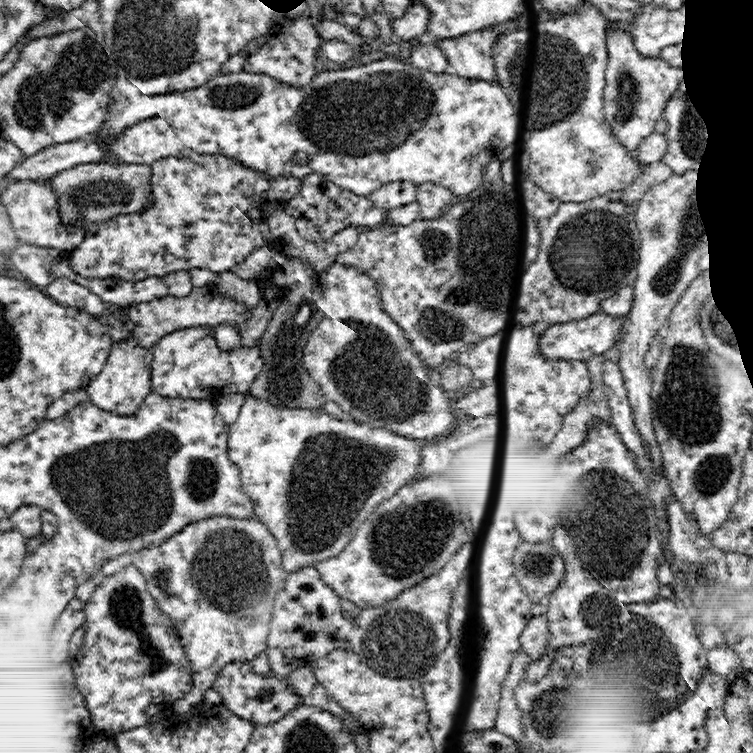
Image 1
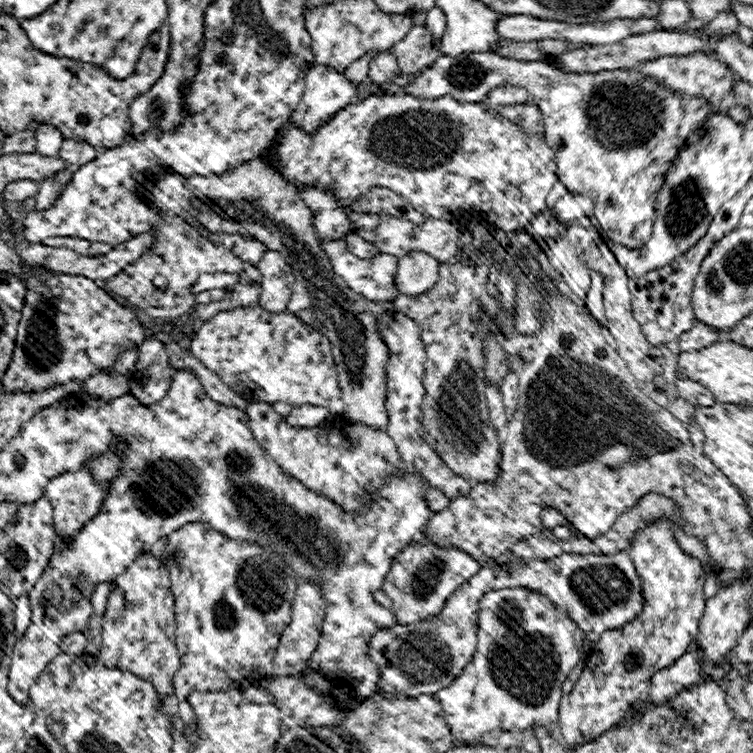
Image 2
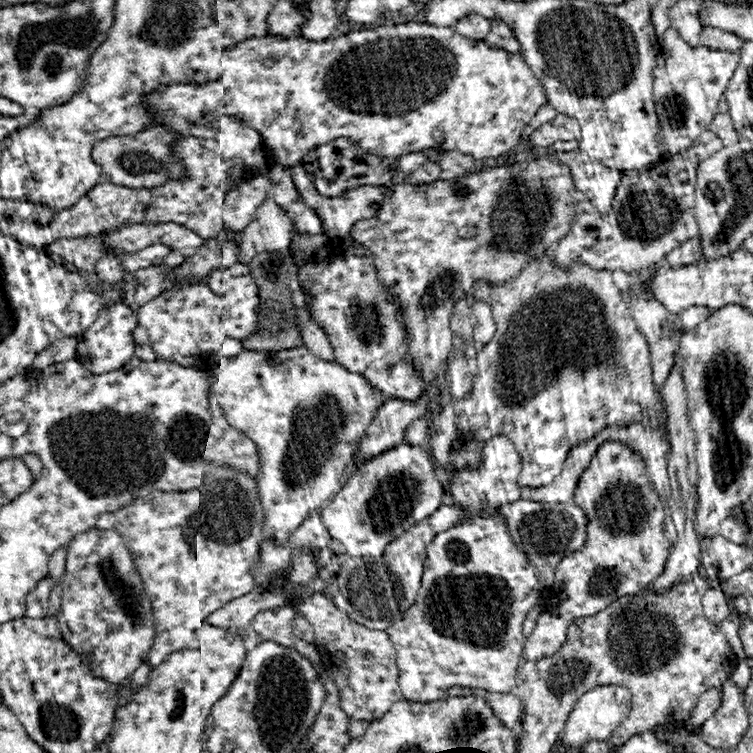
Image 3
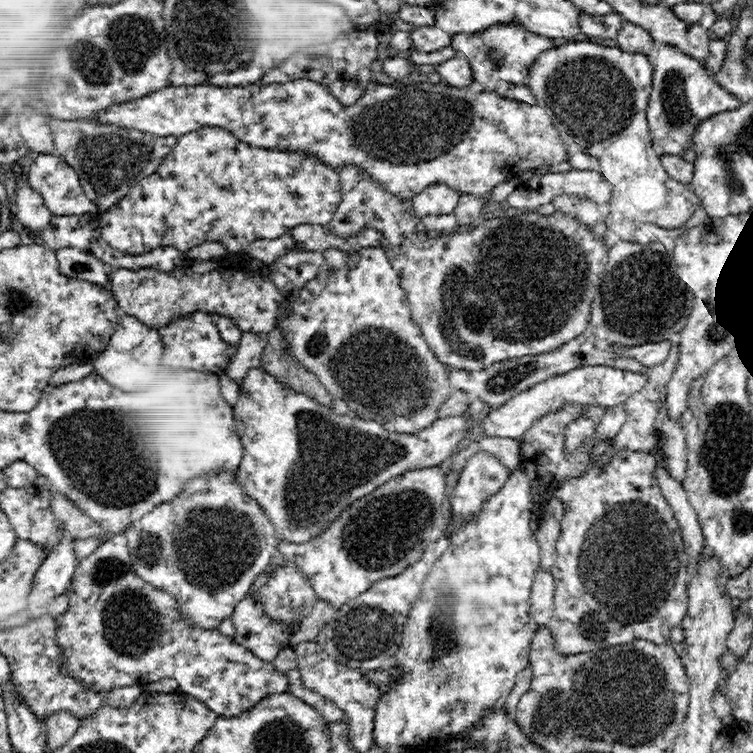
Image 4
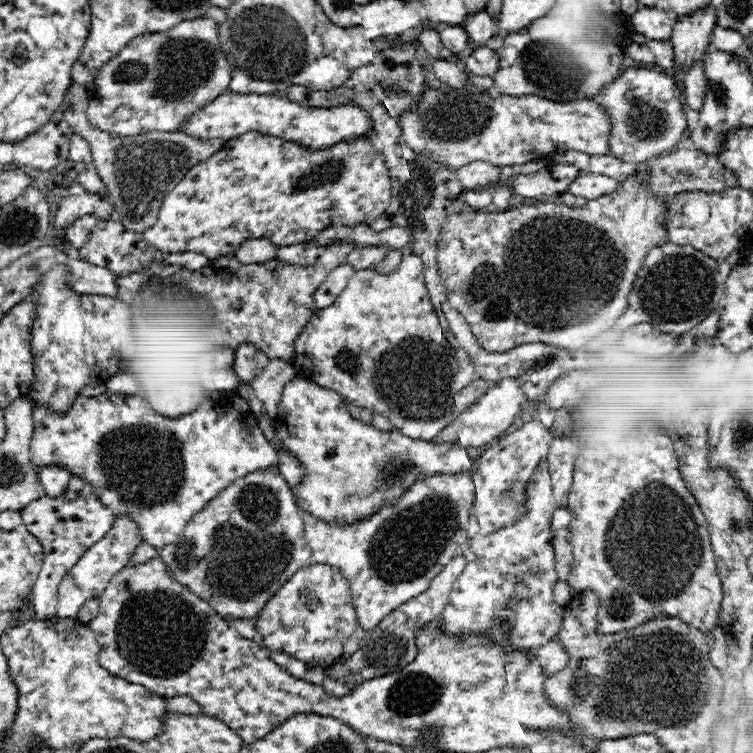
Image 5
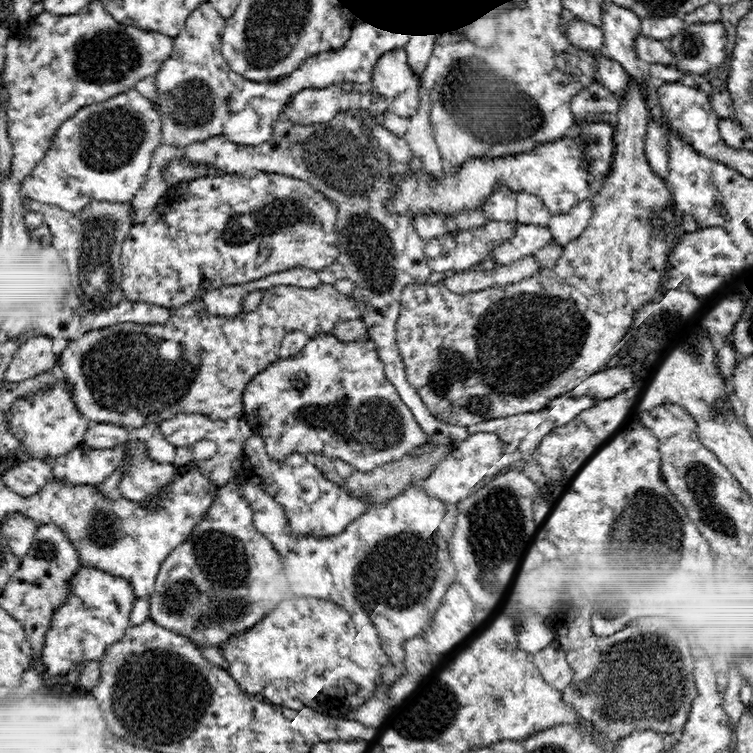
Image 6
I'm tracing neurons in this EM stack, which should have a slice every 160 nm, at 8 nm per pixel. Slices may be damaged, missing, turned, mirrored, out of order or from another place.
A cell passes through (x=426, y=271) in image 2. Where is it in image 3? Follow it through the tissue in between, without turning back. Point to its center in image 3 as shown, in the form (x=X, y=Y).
(x=341, y=212)

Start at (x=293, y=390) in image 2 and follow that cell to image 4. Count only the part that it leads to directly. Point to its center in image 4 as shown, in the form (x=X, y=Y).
(x=191, y=343)

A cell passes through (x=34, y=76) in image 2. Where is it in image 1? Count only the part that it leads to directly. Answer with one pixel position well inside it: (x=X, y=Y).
(x=58, y=93)

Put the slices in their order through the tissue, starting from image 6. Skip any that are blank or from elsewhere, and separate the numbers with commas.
6, 5, 4, 1, 3, 2

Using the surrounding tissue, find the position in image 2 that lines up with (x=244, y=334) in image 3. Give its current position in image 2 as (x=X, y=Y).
(x=295, y=391)

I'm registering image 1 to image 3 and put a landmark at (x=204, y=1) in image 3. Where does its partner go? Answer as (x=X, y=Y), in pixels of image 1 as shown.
(x=182, y=16)

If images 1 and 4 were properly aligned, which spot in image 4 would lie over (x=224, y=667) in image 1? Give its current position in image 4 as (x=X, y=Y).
(x=197, y=646)

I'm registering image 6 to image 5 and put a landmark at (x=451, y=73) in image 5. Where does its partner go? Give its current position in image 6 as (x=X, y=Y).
(x=381, y=128)

